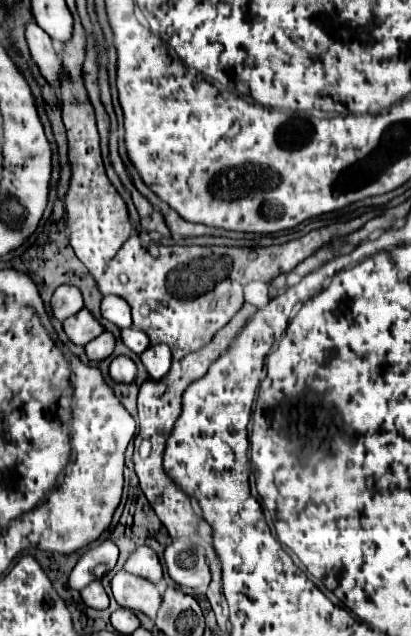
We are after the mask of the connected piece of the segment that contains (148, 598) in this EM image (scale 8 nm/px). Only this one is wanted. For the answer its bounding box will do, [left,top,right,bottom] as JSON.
[111,571,161,619]

